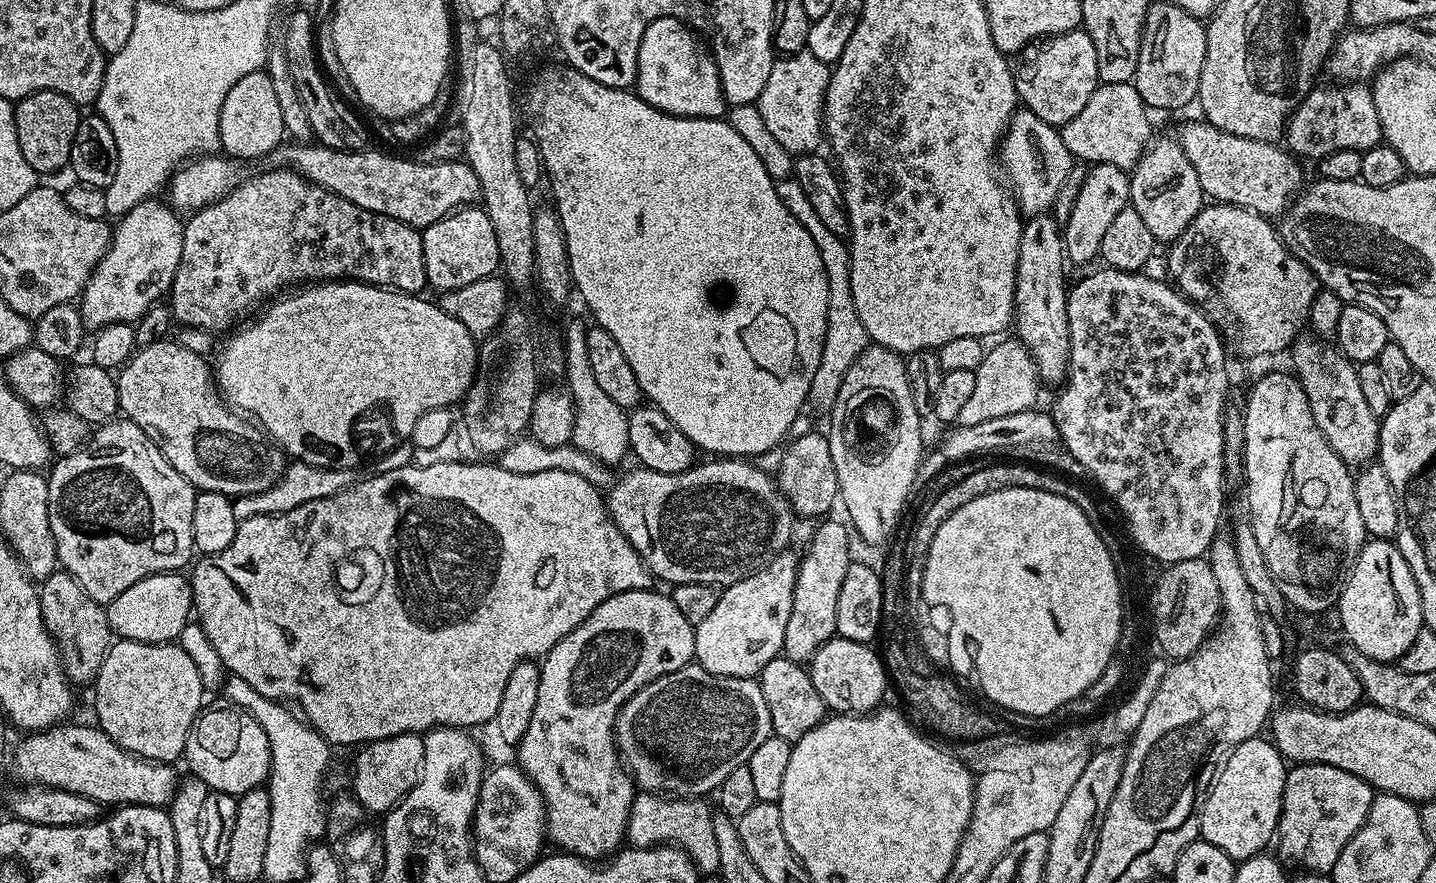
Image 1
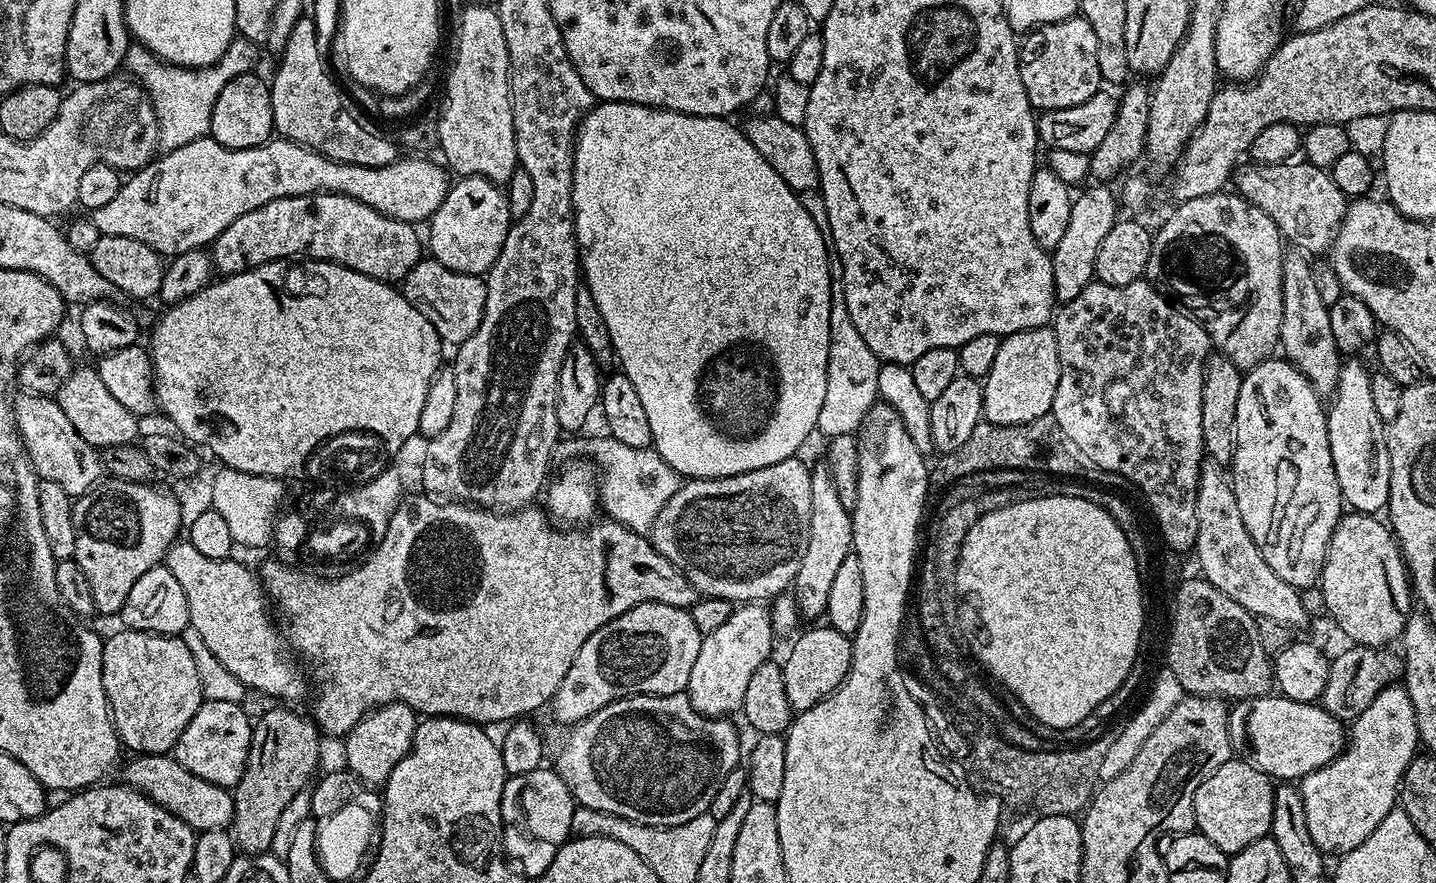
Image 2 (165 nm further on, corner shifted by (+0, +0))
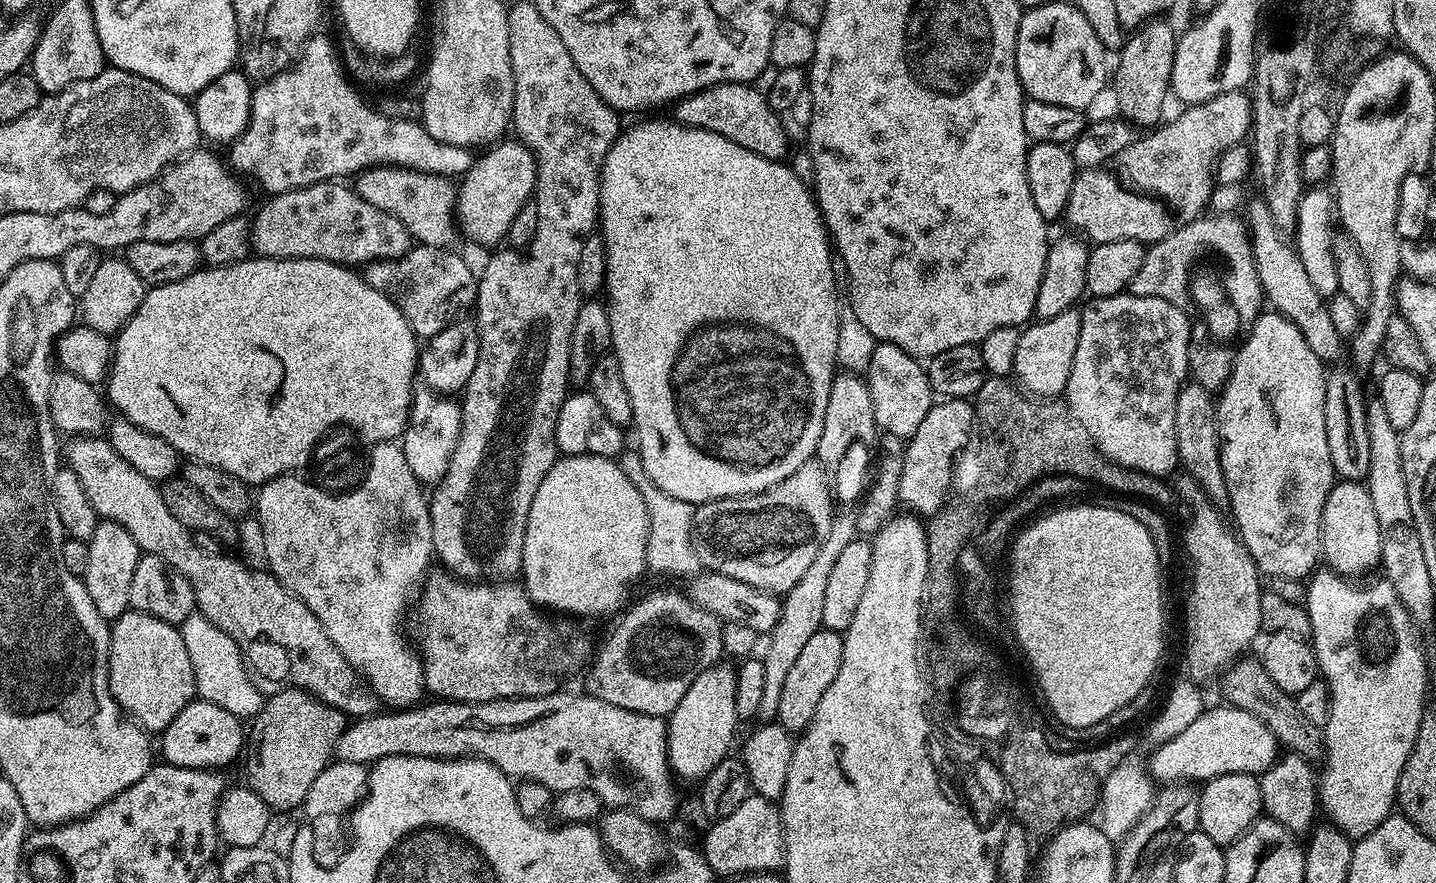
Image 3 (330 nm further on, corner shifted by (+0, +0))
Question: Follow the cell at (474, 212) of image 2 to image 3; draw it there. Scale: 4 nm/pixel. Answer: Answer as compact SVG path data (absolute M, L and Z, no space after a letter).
M501 139L475 157L472 169L459 181L456 193L456 223L476 244L496 244L507 237L510 222L536 191L536 159L519 139Z

